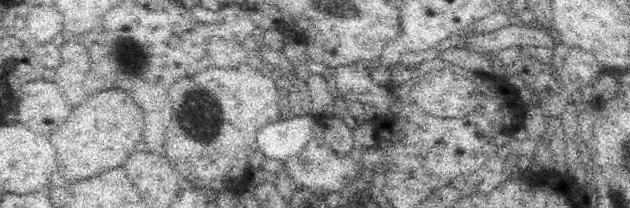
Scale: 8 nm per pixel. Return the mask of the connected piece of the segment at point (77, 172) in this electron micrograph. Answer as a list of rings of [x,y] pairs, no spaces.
[[[108,89],[94,93],[76,109],[72,109],[68,121],[50,135],[50,141],[58,153],[58,171],[62,173],[62,177],[66,177],[68,183],[72,183],[122,165],[122,161],[130,153],[134,153],[136,143],[142,139],[142,133],[144,113],[140,105],[125,91]]]

